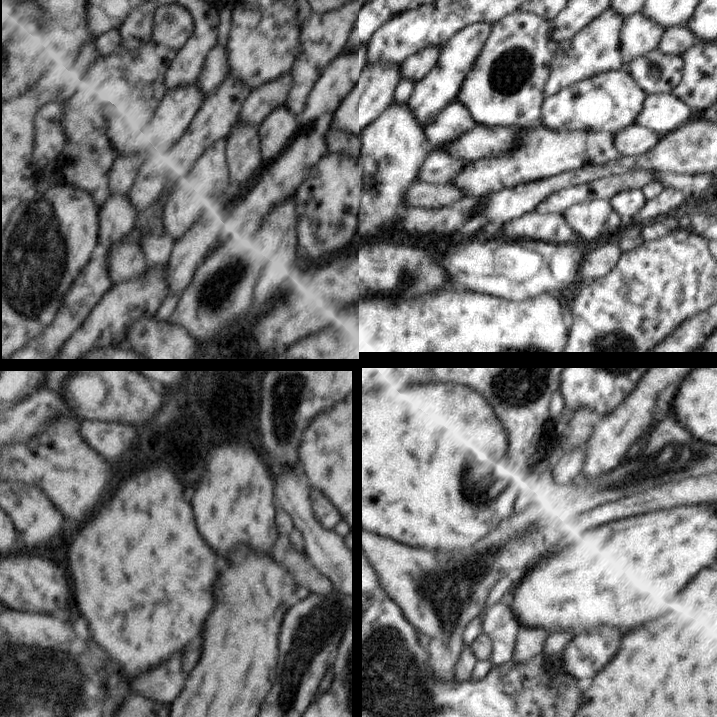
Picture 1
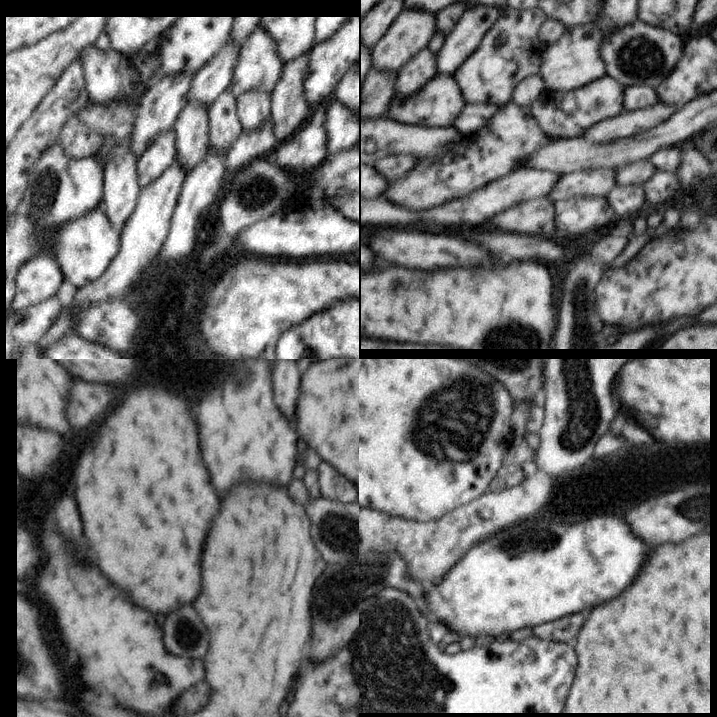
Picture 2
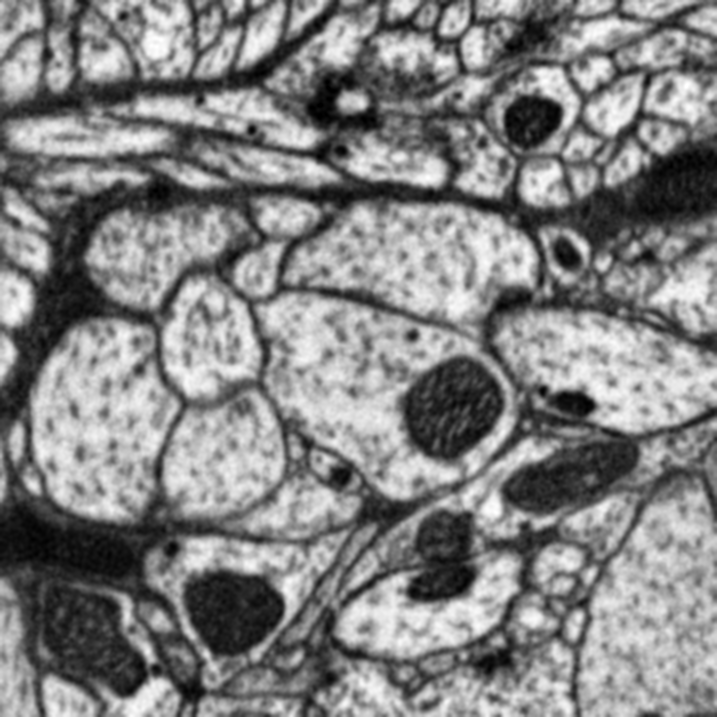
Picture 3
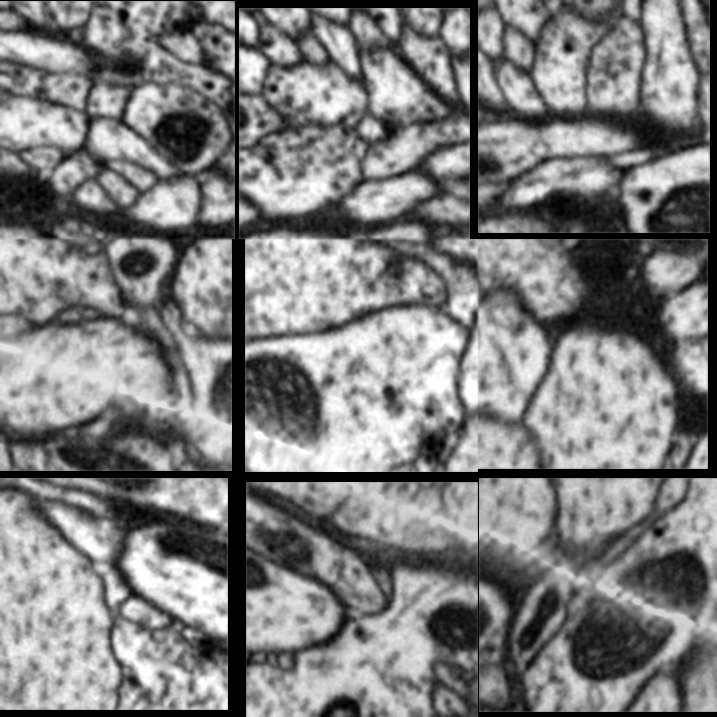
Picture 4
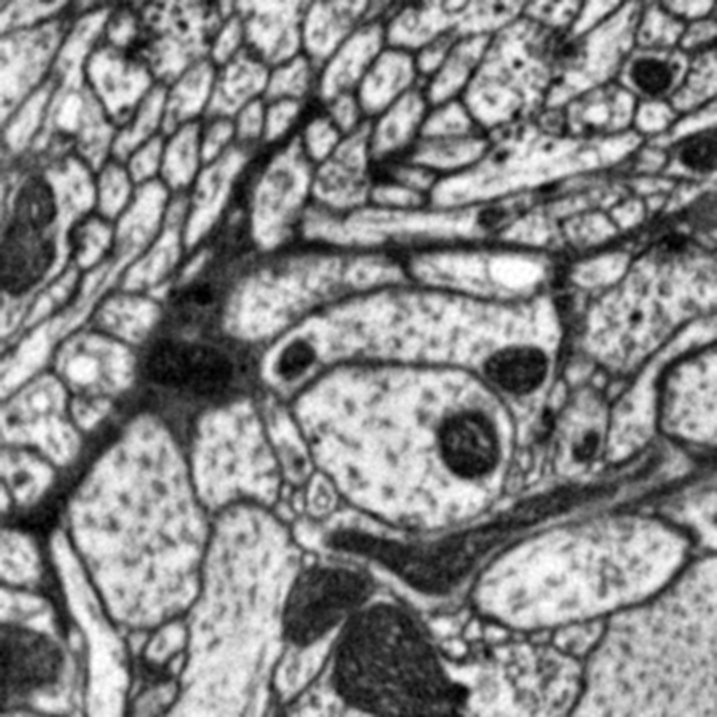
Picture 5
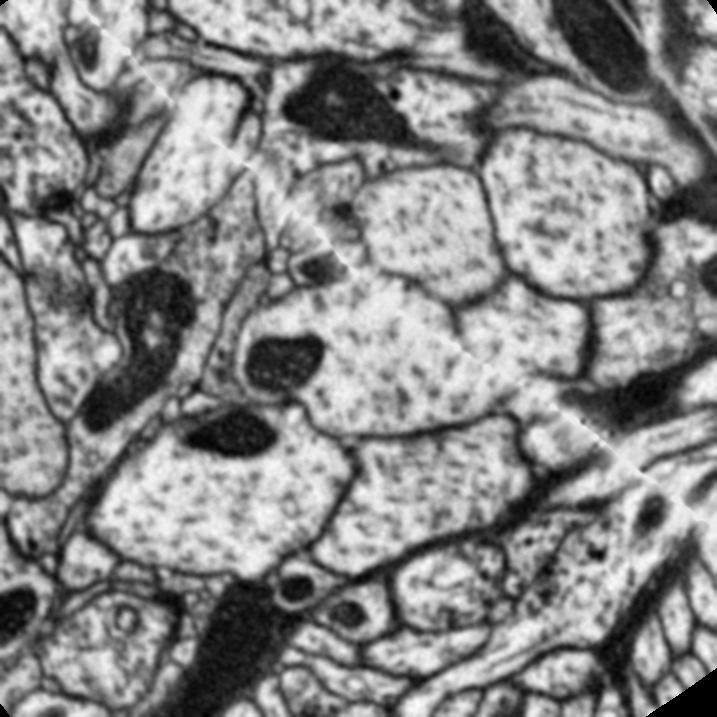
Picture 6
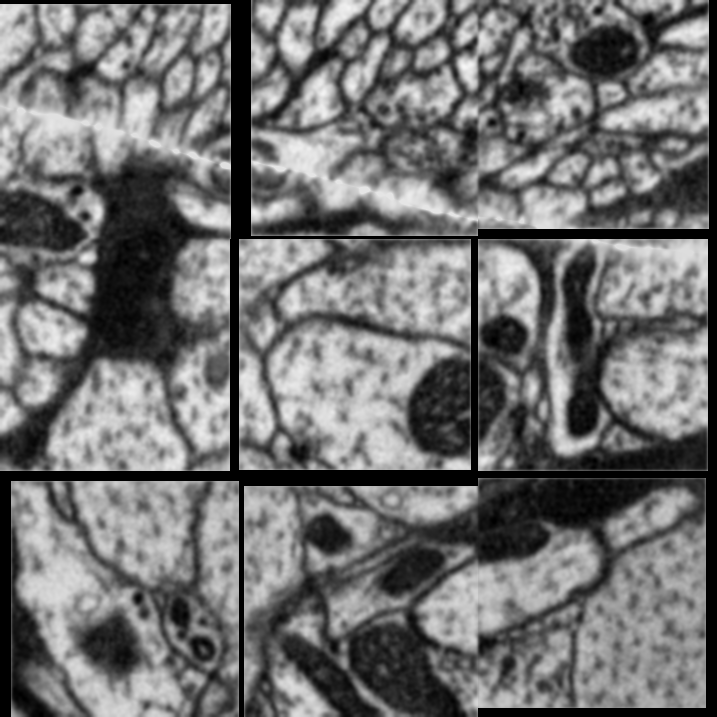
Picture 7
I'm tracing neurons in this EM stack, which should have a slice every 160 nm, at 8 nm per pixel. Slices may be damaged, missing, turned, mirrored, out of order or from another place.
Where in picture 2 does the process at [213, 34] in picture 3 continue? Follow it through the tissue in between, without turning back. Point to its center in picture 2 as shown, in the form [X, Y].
[193, 127]

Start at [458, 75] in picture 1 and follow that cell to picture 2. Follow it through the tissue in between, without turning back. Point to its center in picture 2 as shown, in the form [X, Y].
[459, 45]

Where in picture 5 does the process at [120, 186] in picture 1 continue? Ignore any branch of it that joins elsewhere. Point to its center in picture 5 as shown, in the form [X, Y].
[149, 118]

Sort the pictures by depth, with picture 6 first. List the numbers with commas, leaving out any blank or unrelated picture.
6, 3, 4, 7, 2, 5, 1

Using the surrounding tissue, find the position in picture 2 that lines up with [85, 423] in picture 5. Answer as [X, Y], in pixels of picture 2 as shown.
[101, 423]

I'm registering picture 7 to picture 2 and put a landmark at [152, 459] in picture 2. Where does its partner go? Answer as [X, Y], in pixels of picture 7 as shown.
[132, 452]

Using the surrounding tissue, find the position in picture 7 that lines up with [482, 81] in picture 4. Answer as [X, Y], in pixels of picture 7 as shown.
[219, 88]

